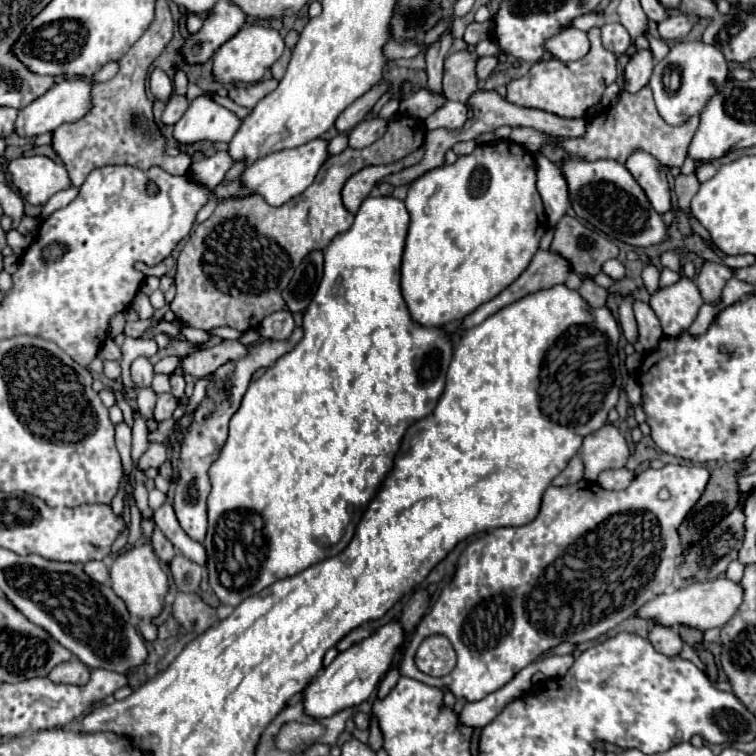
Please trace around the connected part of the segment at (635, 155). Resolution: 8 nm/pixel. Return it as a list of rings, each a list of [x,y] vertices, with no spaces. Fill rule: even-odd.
[[[637,149],[627,157],[625,167],[635,177],[635,181],[643,187],[649,201],[659,213],[671,209],[671,191],[667,185],[665,167],[653,155]]]

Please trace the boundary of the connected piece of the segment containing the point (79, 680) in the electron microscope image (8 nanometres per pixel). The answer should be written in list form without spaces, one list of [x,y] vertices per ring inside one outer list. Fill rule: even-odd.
[[[73,659],[73,661],[67,661],[63,665],[57,665],[49,675],[47,675],[53,683],[67,683],[67,685],[85,685],[89,681],[89,671],[87,667]]]

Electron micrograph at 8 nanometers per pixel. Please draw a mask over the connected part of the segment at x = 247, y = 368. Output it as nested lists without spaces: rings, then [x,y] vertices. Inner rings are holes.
[[[299,329],[285,341],[269,341],[261,339],[253,345],[247,345],[247,355],[239,361],[227,361],[221,367],[217,367],[207,383],[207,395],[203,403],[195,409],[193,421],[187,427],[187,433],[181,439],[181,453],[179,453],[179,465],[177,465],[177,475],[179,481],[175,485],[175,495],[173,495],[173,509],[177,513],[179,525],[183,531],[203,543],[205,533],[207,533],[207,495],[211,491],[211,481],[209,481],[209,467],[211,463],[219,457],[221,447],[227,441],[227,425],[229,419],[237,413],[241,399],[249,387],[249,381],[257,369],[271,367],[283,353],[289,353],[295,347],[295,341],[301,339]]]

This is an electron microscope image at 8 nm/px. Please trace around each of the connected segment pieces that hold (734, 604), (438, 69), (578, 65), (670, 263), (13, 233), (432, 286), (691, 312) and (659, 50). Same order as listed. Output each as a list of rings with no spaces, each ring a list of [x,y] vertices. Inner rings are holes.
[[[717,577],[715,581],[681,585],[681,589],[673,593],[663,593],[655,597],[647,605],[643,605],[643,609],[637,611],[637,617],[663,627],[685,625],[699,631],[707,631],[711,627],[723,627],[731,619],[731,613],[739,609],[739,601],[743,601],[743,589],[739,589],[739,585],[729,581],[727,577]]]
[[[445,33],[437,43],[427,47],[425,61],[427,61],[427,87],[431,93],[441,93],[441,79],[443,79],[443,61],[447,57],[449,47],[453,45],[451,33]]]
[[[593,27],[591,29],[591,51],[583,59],[575,63],[565,63],[559,59],[533,63],[531,69],[523,77],[507,83],[507,101],[515,105],[527,105],[527,107],[551,111],[561,117],[583,117],[589,107],[601,101],[605,87],[611,85],[615,77],[617,77],[615,55],[601,45],[599,29]]]
[[[665,251],[661,255],[661,265],[671,269],[671,271],[675,271],[675,273],[681,273],[681,261],[679,261],[677,253],[673,253],[673,251]]]
[[[11,229],[11,231],[7,231],[7,245],[13,249],[13,253],[15,253],[17,257],[21,257],[29,243],[25,241],[25,237],[23,237],[17,229]]]
[[[503,139],[503,141],[493,141],[493,143],[487,143],[487,145],[481,145],[481,147],[477,145],[473,153],[459,155],[455,163],[451,163],[451,165],[445,163],[441,167],[435,167],[435,169],[427,171],[425,175],[417,177],[409,185],[405,205],[407,205],[407,211],[411,215],[411,225],[409,225],[409,235],[407,235],[405,253],[403,253],[403,265],[401,265],[401,289],[403,289],[405,303],[407,303],[407,307],[409,307],[411,315],[413,315],[413,321],[417,321],[421,325],[427,325],[427,327],[441,327],[441,325],[445,325],[449,321],[463,319],[469,313],[473,313],[479,305],[491,301],[497,293],[501,293],[507,285],[511,285],[527,269],[529,261],[533,259],[533,255],[539,249],[541,237],[547,231],[547,215],[545,215],[543,201],[539,197],[539,191],[537,191],[535,183],[537,183],[537,165],[535,165],[533,153],[527,151],[519,143]]]
[[[681,277],[675,285],[655,291],[649,305],[659,317],[665,337],[677,337],[691,327],[703,299],[697,285],[691,279]]]
[[[645,31],[645,33],[647,33],[647,37],[650,42],[650,48],[653,51],[655,60],[661,61],[661,59],[664,59],[667,56],[667,53],[669,53],[669,47],[667,43],[662,39],[653,38],[649,31]]]

